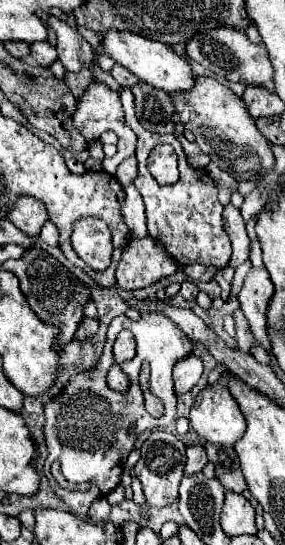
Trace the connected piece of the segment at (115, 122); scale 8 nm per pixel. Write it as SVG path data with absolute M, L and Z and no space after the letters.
M92 82L88 86L88 90L84 92L84 96L78 100L78 110L74 112L74 126L80 130L80 134L92 142L92 140L98 140L102 132L106 130L112 130L116 136L118 136L118 156L110 158L110 168L106 168L110 174L116 172L116 166L134 154L136 150L136 138L134 138L134 132L126 126L126 120L124 120L124 110L122 110L122 102L120 102L120 94L106 88L104 84L98 84L98 82Z

